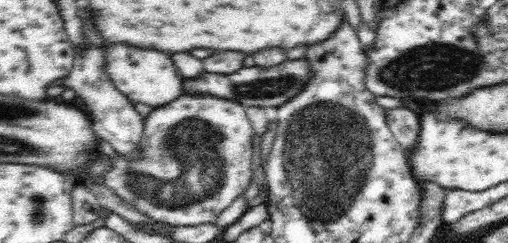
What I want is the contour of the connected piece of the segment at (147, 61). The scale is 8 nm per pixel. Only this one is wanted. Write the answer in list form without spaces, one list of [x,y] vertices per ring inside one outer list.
[[[106,44],[106,71],[114,81],[116,88],[134,102],[143,102],[148,106],[165,107],[176,98],[184,96],[184,78],[180,76],[174,62],[164,52],[140,50],[124,44]]]

